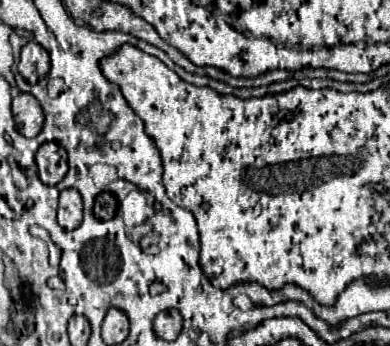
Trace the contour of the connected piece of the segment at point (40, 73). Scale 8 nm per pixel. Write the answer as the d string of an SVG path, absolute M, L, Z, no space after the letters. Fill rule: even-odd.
M28 42L22 48L18 72L24 76L24 80L28 80L30 84L36 84L40 78L44 78L48 74L48 70L50 70L48 52L40 44Z

